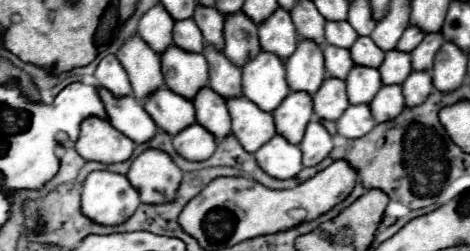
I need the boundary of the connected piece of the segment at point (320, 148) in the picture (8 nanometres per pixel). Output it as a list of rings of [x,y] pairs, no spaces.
[[[312,120],[306,128],[302,142],[300,142],[302,164],[316,166],[330,154],[332,148],[334,148],[334,144],[332,144],[332,136],[328,134],[328,130],[318,120]]]

